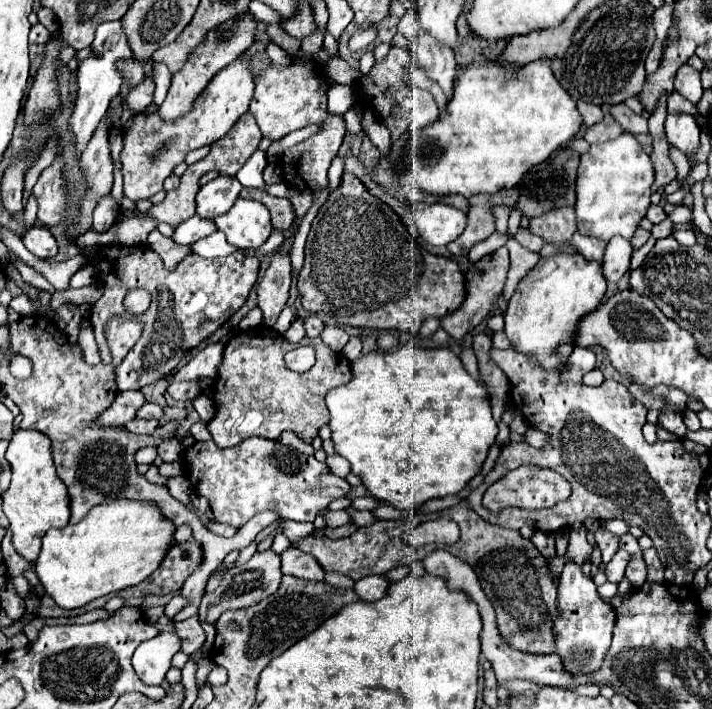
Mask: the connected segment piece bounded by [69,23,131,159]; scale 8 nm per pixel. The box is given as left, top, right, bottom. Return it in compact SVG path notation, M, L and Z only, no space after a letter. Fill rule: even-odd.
M101 23L95 33L95 41L91 45L91 55L79 65L77 71L77 81L79 81L79 95L77 103L73 109L73 115L69 117L69 131L73 135L73 145L75 145L75 157L79 159L83 149L87 147L87 141L91 141L99 121L109 109L109 101L119 95L121 81L119 71L117 71L117 59L129 57L131 49L127 45L127 37L123 35L121 23Z

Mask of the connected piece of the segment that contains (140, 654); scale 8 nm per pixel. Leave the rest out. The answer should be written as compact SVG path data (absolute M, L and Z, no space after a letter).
M165 631L149 641L143 641L135 649L131 665L147 685L161 685L165 673L171 667L171 657L179 649L181 649L179 635L175 631Z

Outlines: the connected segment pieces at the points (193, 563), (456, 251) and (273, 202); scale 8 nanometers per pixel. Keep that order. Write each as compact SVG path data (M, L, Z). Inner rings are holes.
M193 537L187 543L173 543L167 551L167 557L163 559L163 565L147 581L147 593L149 595L169 595L183 587L183 581L199 567L199 561L203 561L203 549L199 549L199 541Z
M475 195L469 199L471 209L468 211L466 228L453 243L447 245L449 253L455 257L463 257L469 253L469 249L481 241L485 241L489 235L495 233L495 223L489 215L491 209L491 197L489 195Z
M245 187L241 195L249 195L251 199L261 201L270 211L271 223L274 229L288 230L290 227L290 216L294 213L291 202L285 198L273 197L261 189L249 189Z

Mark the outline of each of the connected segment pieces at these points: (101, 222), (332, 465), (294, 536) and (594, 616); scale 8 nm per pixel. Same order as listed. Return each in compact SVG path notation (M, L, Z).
M109 194L102 197L93 212L93 230L104 233L114 224L120 205Z
M329 455L327 459L325 459L325 463L329 465L329 469L337 475L337 477L347 477L349 475L349 461L347 459L343 459L341 455Z
M285 521L285 523L281 525L281 529L283 529L285 537L287 537L291 543L295 543L297 539L303 539L303 537L307 537L307 535L311 535L311 533L313 533L313 523Z
M567 563L559 577L557 591L557 613L553 621L557 655L563 661L563 669L571 675L583 675L599 671L603 665L603 657L611 645L611 631L615 625L615 611L599 597L597 587L591 579L587 579L579 565Z

